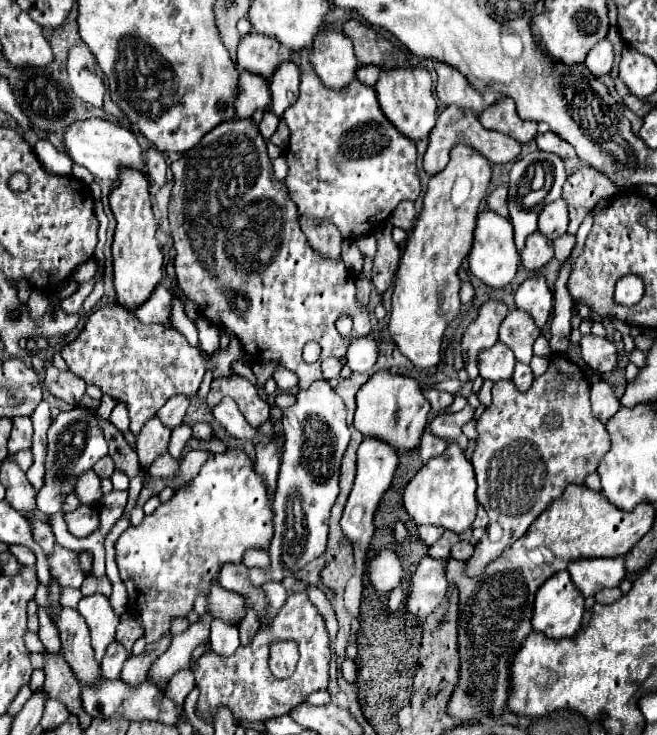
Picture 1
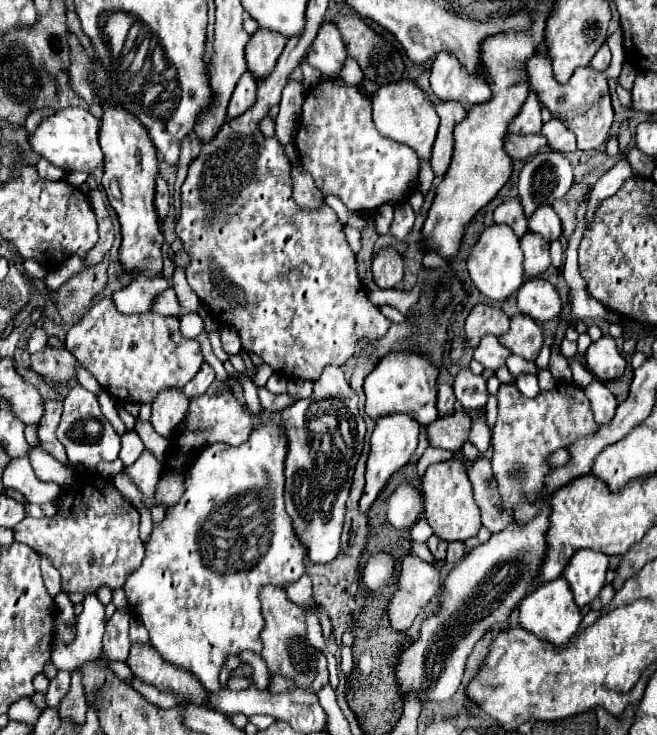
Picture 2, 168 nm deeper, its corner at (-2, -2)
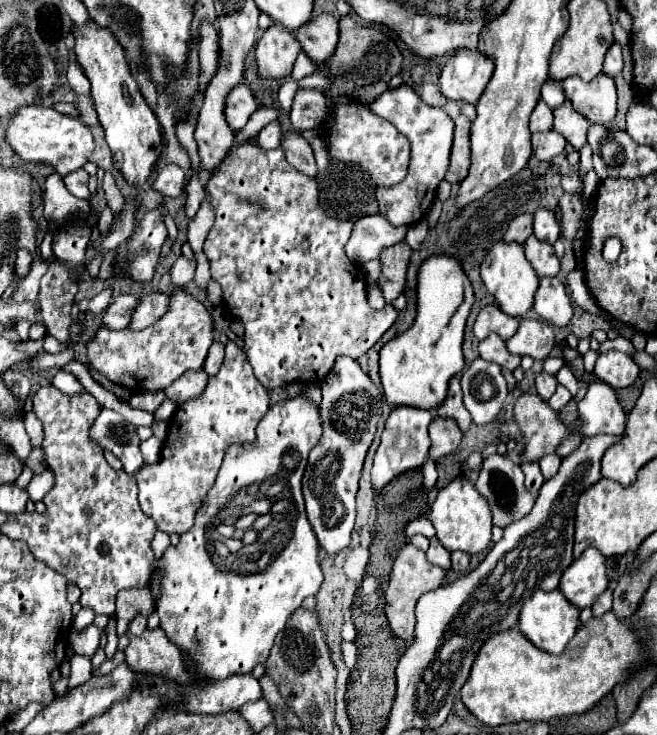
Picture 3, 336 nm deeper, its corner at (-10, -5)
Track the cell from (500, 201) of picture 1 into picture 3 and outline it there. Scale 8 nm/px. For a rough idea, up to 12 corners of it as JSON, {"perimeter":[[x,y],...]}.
{"perimeter":[[519,215],[503,241],[525,243],[533,235],[533,215]]}

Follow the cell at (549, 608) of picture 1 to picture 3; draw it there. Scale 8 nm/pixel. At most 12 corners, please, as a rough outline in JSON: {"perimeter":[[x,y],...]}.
{"perimeter":[[559,589],[535,591],[519,631],[559,655],[579,627],[579,609]]}

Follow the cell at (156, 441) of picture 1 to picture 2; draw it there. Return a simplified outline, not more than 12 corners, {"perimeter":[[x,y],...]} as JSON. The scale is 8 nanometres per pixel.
{"perimeter":[[181,390],[161,392],[151,406],[151,426],[173,438],[189,410]]}

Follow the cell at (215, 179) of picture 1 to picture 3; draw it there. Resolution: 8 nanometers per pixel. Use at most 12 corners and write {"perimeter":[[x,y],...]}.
{"perimeter":[[235,145],[203,251],[263,387],[395,323],[281,147]]}

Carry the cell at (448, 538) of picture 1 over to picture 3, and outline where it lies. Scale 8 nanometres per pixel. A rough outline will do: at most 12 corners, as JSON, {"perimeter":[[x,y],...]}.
{"perimeter":[[431,539],[427,561],[443,569],[451,569],[451,553]]}

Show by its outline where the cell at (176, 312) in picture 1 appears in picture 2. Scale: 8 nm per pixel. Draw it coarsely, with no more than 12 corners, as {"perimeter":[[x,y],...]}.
{"perimeter":[[173,288],[155,300],[153,312],[161,316],[179,316],[181,306]]}

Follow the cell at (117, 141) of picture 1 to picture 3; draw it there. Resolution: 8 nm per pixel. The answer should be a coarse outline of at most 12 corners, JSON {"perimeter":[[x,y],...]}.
{"perimeter":[[23,105],[5,141],[65,177],[95,149],[81,117]]}

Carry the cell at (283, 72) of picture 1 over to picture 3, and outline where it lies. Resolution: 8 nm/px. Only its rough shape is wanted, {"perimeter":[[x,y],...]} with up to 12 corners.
{"perimeter":[[299,89],[289,111],[297,131],[317,127],[327,113],[325,95]]}

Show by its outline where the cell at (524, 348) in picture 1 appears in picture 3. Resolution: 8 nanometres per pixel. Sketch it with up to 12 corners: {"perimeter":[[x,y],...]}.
{"perimeter":[[521,319],[513,355],[545,359],[555,345],[547,321]]}

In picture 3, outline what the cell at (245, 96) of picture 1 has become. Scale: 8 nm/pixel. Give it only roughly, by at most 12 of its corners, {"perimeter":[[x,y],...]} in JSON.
{"perimeter":[[247,83],[231,89],[225,117],[235,133],[243,129],[257,101]]}

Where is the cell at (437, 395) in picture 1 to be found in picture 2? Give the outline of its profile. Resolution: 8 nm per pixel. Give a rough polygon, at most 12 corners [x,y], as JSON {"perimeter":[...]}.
{"perimeter":[[439,386],[439,416],[451,414],[455,406],[453,388]]}

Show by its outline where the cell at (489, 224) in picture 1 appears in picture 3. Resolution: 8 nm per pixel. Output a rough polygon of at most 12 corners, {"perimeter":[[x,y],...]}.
{"perimeter":[[495,243],[481,279],[509,317],[533,307],[539,287],[521,245]]}

